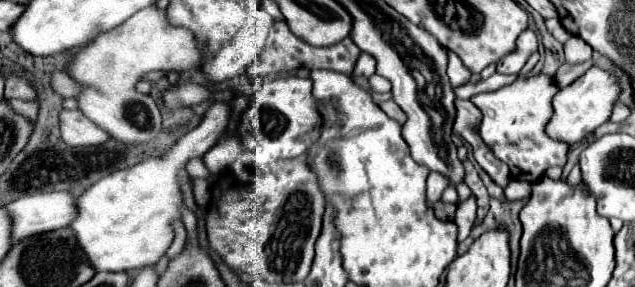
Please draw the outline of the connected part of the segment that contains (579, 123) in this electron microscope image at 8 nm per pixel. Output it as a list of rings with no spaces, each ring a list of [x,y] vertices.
[[[592,66],[584,76],[580,76],[576,82],[572,82],[566,88],[560,88],[558,94],[552,98],[554,114],[546,124],[548,138],[564,142],[568,146],[580,142],[586,134],[594,132],[600,124],[608,122],[616,96],[618,96],[616,80],[608,72]]]

